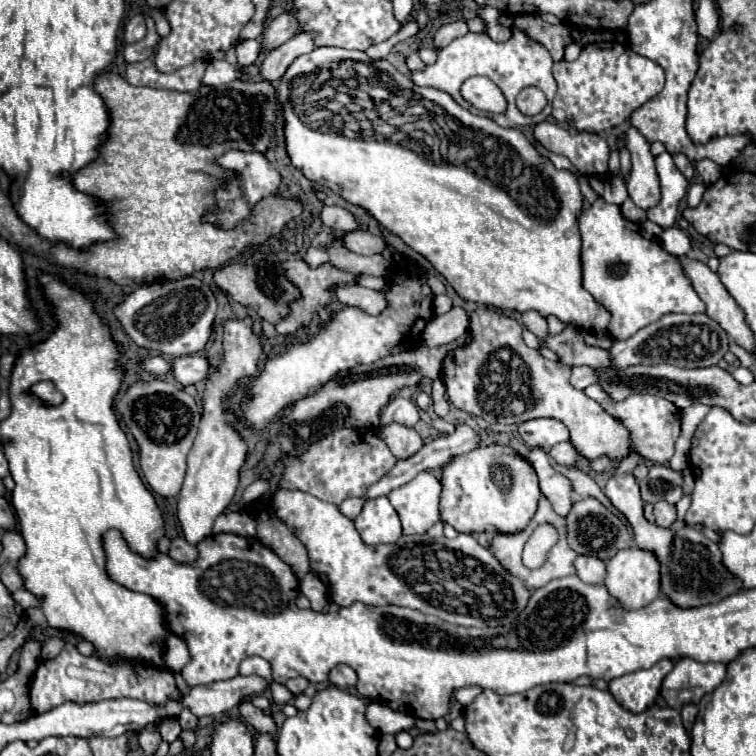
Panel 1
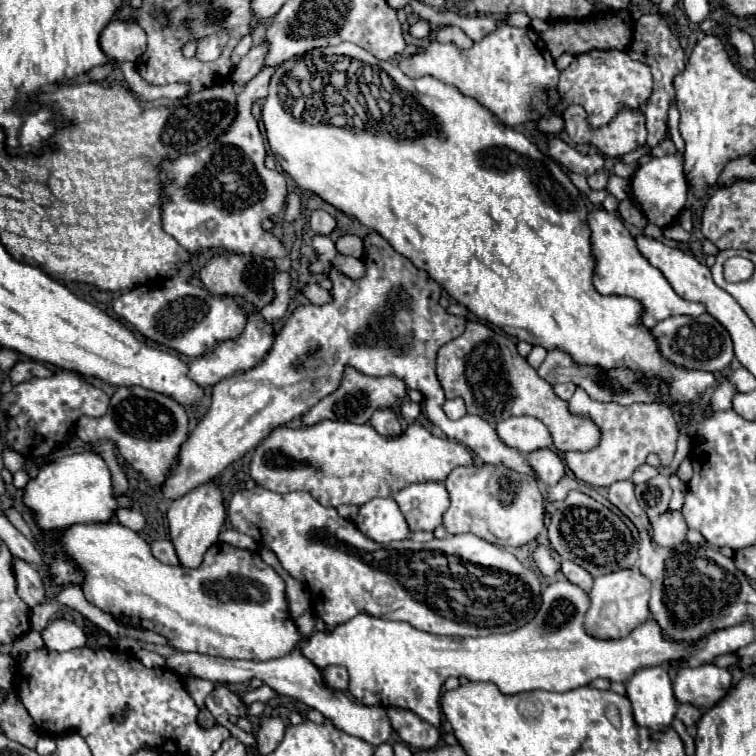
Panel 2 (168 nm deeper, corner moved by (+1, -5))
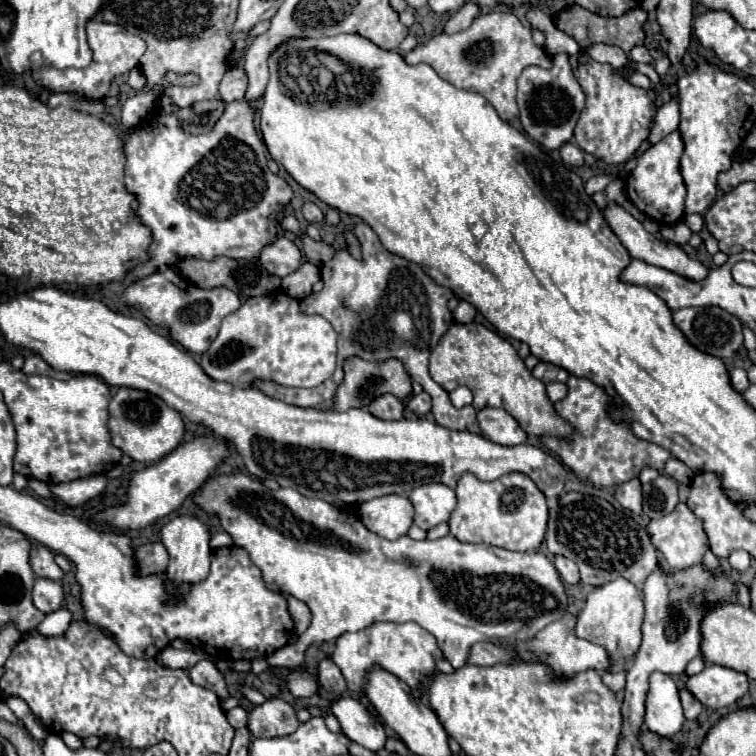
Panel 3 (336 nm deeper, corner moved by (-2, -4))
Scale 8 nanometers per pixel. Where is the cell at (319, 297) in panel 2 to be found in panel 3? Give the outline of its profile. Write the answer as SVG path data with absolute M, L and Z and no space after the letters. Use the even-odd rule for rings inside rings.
M303 263L295 273L287 275L281 281L281 289L295 299L303 299L307 295L311 295L311 287L313 283L317 283L321 279L319 275L319 267L315 267L313 263Z

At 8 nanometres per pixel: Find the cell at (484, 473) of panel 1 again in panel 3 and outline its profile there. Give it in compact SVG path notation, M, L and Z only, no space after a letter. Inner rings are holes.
M463 473L457 483L457 509L451 513L451 535L465 543L487 543L511 551L533 551L547 529L547 503L537 485L523 473L509 473L495 481L479 481Z

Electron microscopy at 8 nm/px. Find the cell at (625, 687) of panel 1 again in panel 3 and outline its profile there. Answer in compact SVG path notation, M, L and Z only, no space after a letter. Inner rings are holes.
M655 671L649 679L649 695L647 695L647 713L645 725L651 733L659 737L671 737L683 727L683 711L677 687L673 679L665 673Z

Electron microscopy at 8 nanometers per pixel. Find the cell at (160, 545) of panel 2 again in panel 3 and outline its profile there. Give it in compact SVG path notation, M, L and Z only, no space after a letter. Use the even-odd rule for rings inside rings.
M149 543L135 549L135 561L139 575L155 575L167 569L169 555L161 543Z

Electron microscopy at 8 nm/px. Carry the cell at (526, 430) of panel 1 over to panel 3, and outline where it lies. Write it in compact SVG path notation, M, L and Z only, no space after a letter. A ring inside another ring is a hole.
M487 407L477 411L477 423L479 423L481 435L497 445L519 445L527 441L527 433L503 409Z

